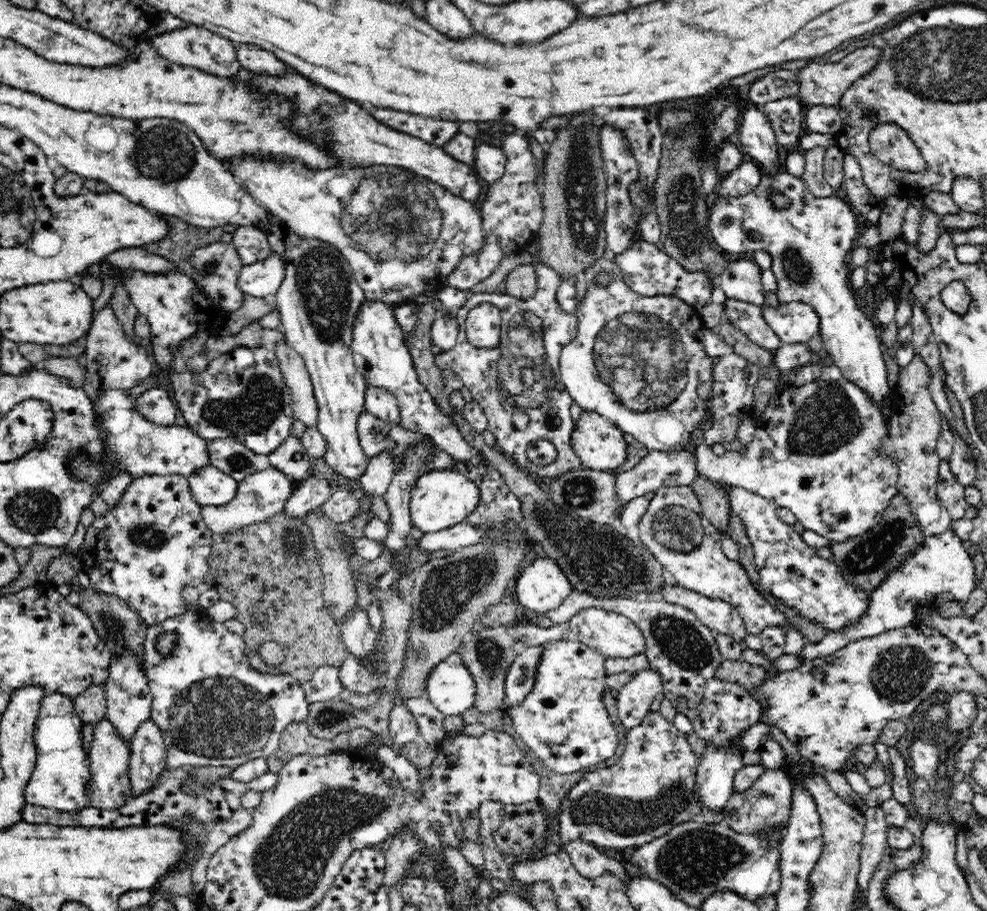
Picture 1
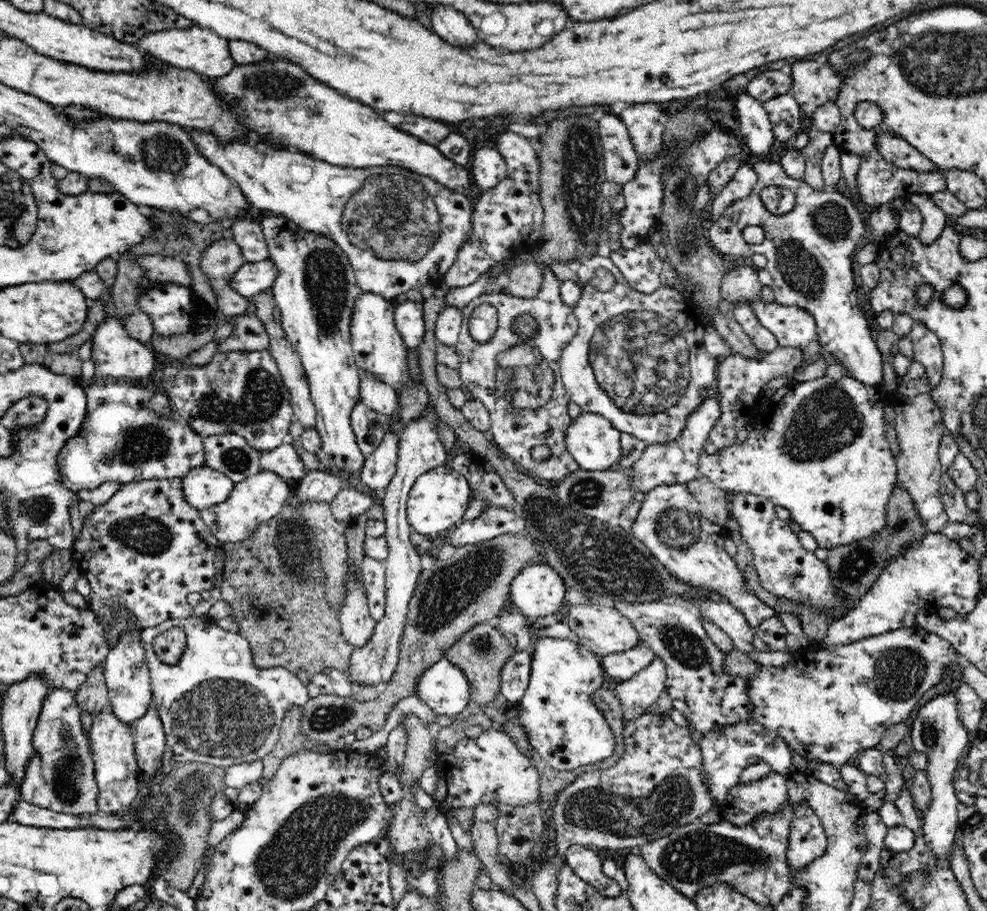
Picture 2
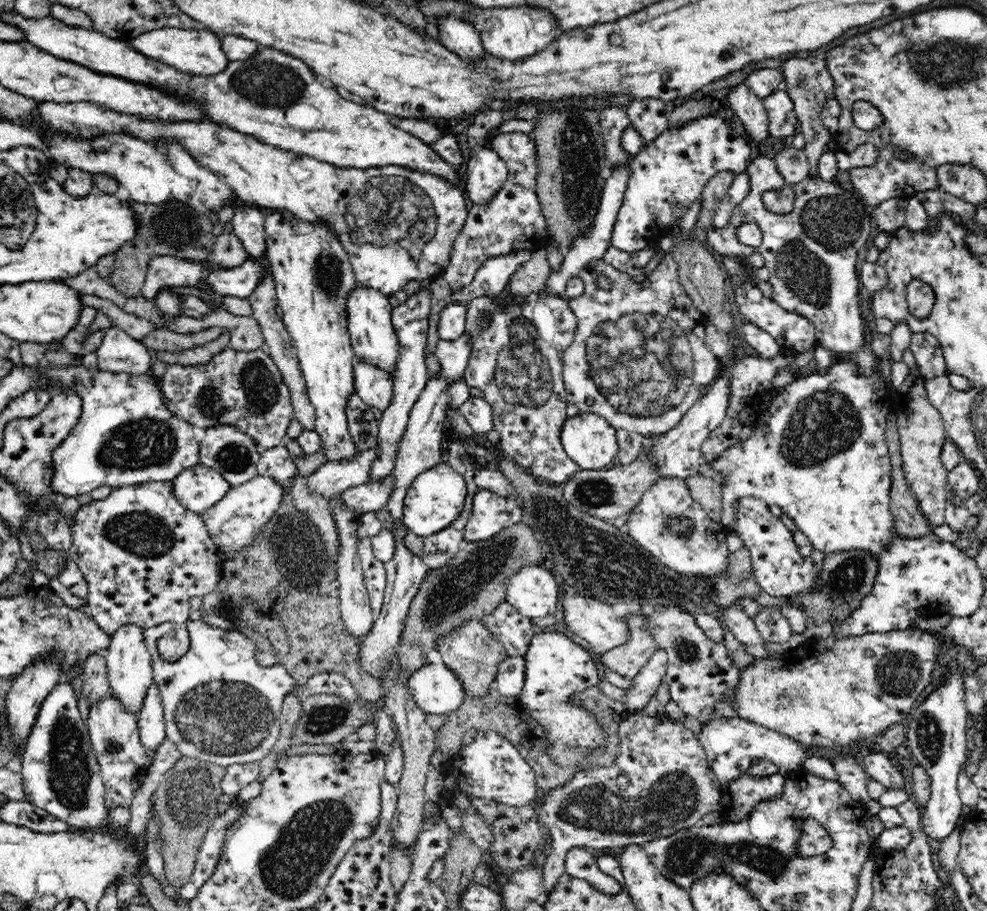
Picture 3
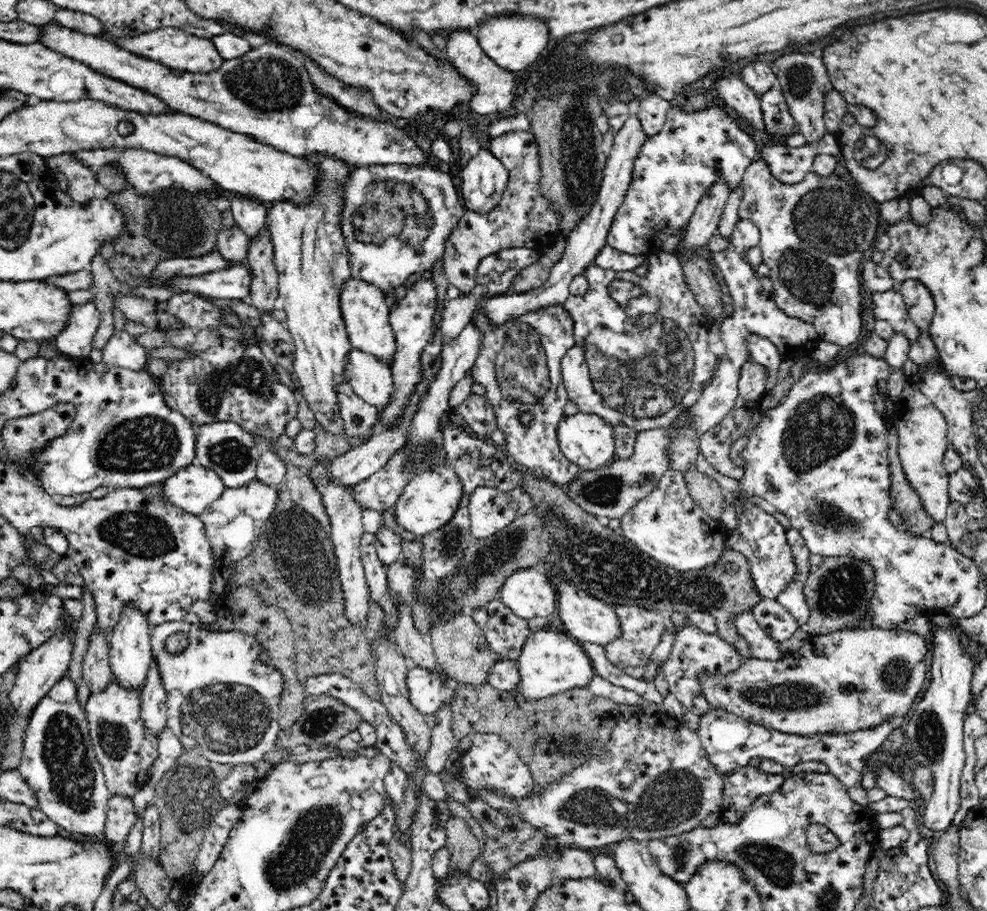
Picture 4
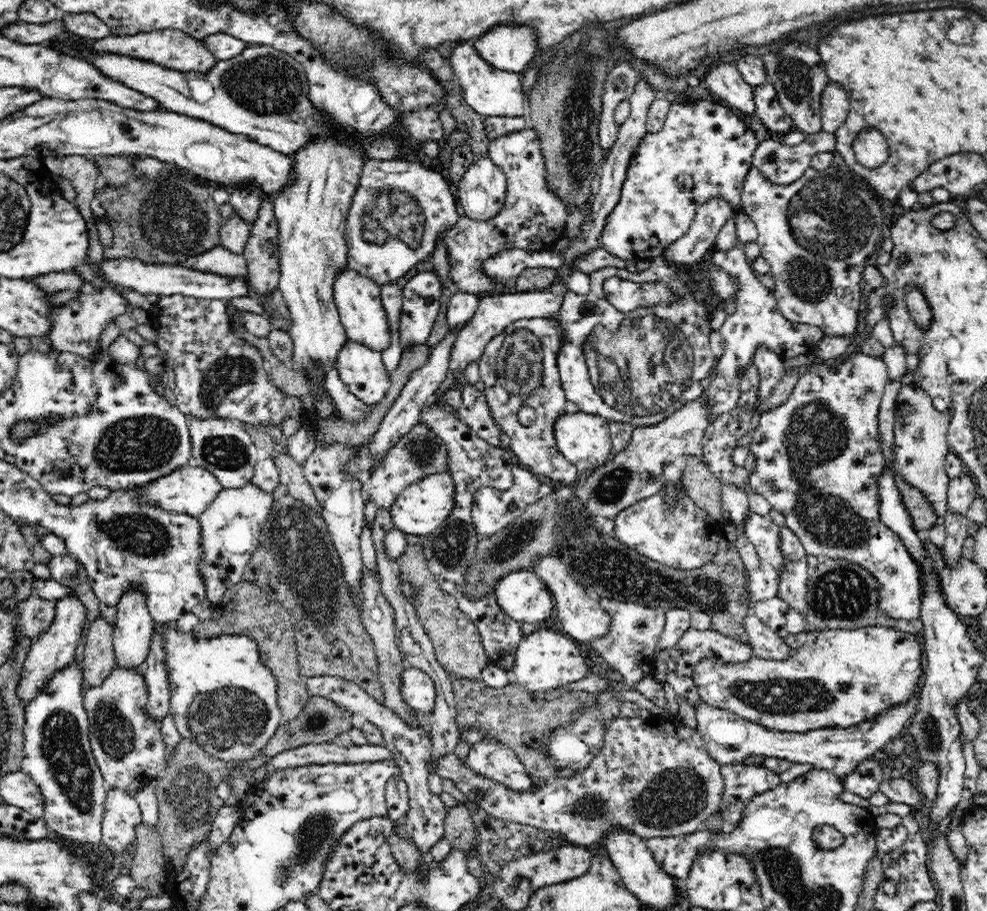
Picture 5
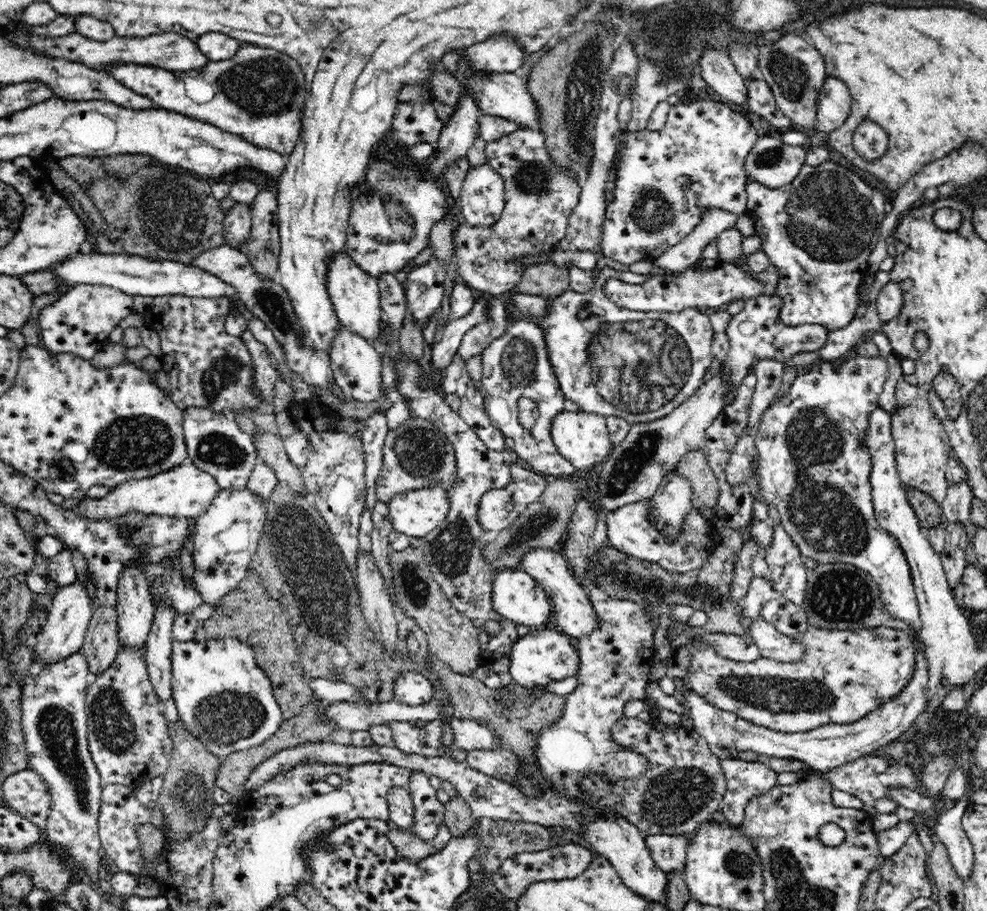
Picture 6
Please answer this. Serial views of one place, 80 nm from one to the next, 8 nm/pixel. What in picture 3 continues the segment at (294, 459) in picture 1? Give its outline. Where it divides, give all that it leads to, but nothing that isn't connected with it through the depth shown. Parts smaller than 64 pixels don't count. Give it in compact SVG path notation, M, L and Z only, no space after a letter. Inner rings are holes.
M284 444L261 451L257 462L257 474L267 475L276 482L287 484L293 476L298 475L298 469L292 463L291 456Z

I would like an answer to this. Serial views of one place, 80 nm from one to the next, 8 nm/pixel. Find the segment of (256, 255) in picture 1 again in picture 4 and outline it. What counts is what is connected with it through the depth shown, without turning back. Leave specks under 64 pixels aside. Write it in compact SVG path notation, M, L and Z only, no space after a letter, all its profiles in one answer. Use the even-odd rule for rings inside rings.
M230 196L230 201L235 224L242 229L244 235L248 235L248 239L251 242L265 227L267 218L266 206L262 206L260 201L249 200L249 198L244 197Z

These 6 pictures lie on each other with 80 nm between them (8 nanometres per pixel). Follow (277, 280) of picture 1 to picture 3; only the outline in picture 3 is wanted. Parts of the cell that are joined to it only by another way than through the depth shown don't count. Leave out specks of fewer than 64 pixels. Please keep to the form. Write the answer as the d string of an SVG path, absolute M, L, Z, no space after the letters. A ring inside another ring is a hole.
M248 258L241 266L232 270L209 270L206 285L220 297L248 299L254 293L254 289L260 286L260 280L266 274L264 268L266 267L258 265L256 260Z

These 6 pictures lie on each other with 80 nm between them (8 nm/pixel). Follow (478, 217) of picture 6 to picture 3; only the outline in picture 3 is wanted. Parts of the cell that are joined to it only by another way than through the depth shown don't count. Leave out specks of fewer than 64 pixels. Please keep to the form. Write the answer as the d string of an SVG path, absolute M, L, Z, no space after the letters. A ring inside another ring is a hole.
M481 146L470 156L465 168L464 192L470 204L486 204L500 190L509 172L506 163L491 148Z

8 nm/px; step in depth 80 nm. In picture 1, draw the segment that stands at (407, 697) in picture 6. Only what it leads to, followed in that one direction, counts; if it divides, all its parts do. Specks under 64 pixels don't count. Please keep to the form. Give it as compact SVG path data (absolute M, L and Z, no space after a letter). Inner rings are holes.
M457 652L432 669L425 695L445 716L461 715L475 704L476 683Z

